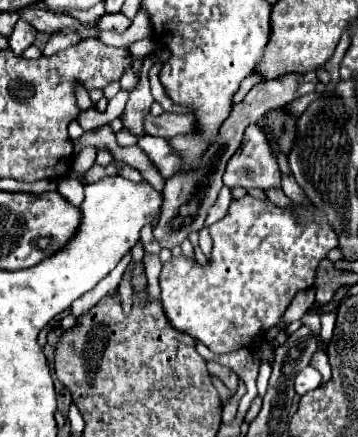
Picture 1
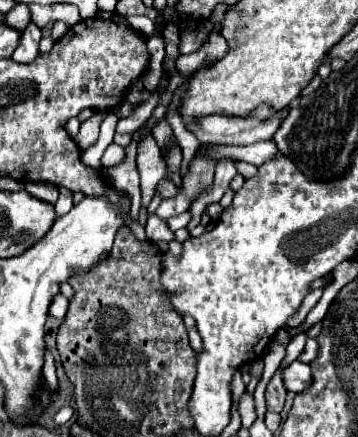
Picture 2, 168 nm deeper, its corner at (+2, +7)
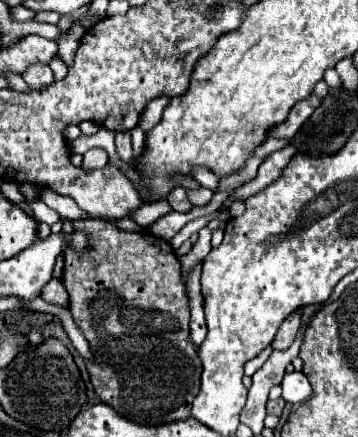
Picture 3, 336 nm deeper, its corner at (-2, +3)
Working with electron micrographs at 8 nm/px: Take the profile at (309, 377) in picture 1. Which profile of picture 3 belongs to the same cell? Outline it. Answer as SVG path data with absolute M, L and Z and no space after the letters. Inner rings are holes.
M292 371L284 375L282 381L282 399L288 403L300 403L308 399L312 393L312 385L308 383L306 375L300 371Z

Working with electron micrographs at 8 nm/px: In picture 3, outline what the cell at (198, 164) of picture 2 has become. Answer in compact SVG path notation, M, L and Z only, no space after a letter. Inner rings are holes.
M168 201L144 203L144 207L138 209L138 213L134 213L134 217L130 217L130 219L134 219L140 227L148 227L148 225L152 225L158 217L166 215L170 209L172 209L172 207L168 205Z

